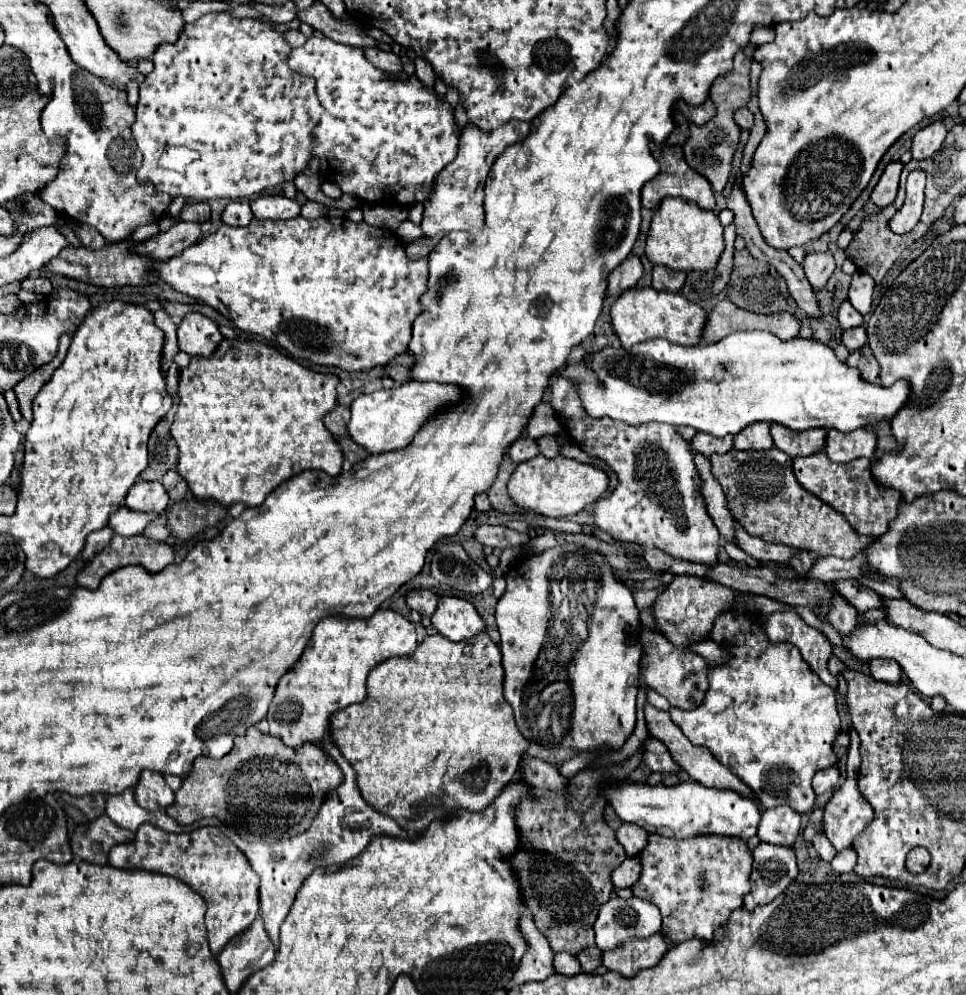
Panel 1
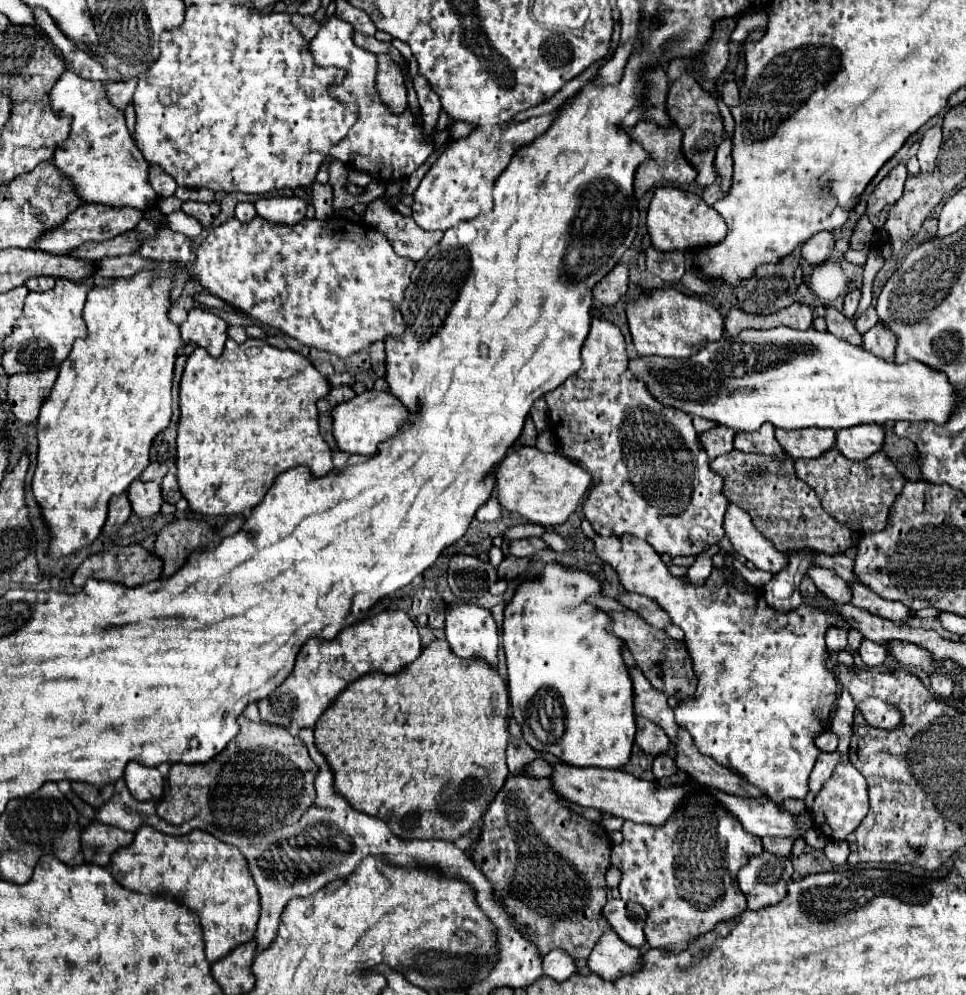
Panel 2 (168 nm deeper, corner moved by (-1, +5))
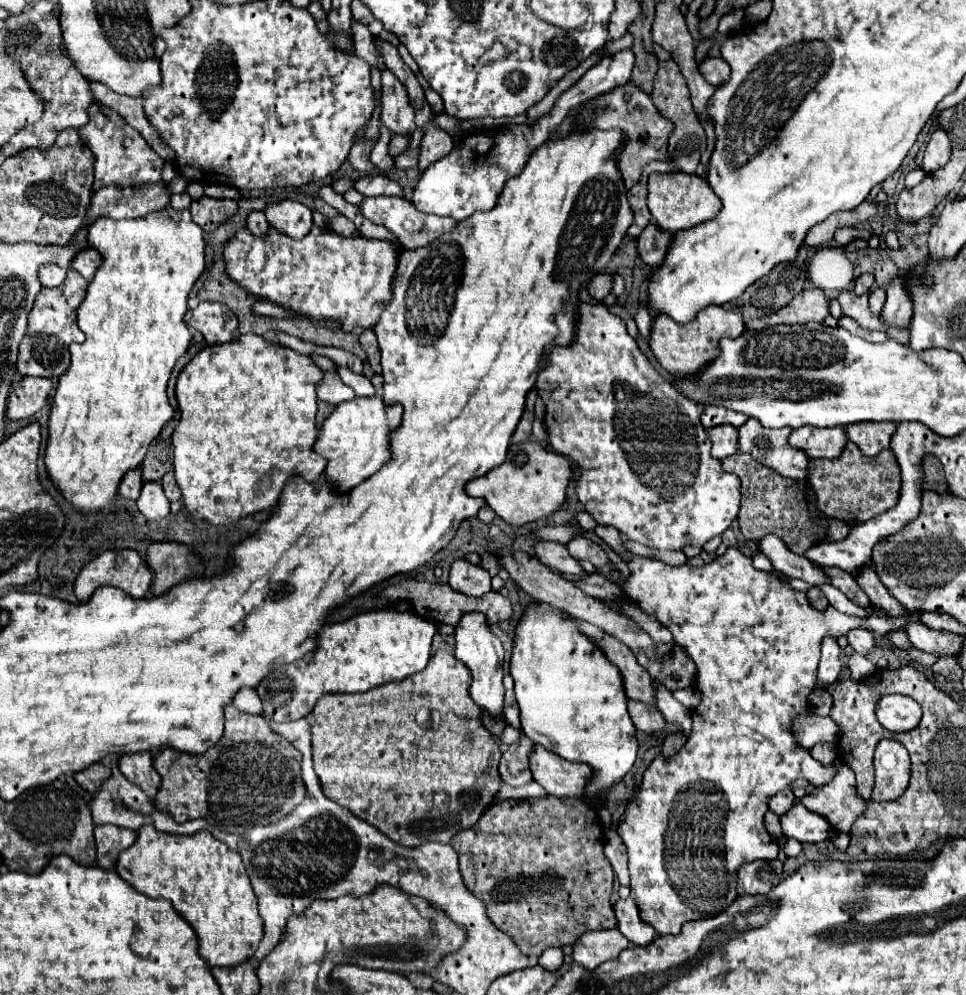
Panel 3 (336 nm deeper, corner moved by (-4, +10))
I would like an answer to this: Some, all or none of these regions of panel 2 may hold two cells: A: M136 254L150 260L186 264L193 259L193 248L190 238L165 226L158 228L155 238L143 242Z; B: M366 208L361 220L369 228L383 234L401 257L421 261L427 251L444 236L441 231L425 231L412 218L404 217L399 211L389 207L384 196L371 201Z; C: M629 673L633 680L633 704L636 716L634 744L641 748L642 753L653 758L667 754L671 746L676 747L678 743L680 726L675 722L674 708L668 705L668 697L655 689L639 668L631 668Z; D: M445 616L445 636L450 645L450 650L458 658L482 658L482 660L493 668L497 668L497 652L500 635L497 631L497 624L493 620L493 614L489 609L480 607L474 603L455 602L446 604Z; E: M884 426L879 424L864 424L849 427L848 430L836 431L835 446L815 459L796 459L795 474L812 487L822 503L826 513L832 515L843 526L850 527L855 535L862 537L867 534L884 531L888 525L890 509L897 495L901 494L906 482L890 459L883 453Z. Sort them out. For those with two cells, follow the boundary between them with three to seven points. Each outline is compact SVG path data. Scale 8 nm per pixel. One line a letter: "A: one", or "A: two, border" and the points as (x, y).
A: one
B: one
C: two, border (636, 716), (648, 718), (654, 722), (668, 737), (671, 745)
D: one
E: two, border (834, 447), (845, 457), (852, 460), (861, 460), (873, 452), (881, 451)

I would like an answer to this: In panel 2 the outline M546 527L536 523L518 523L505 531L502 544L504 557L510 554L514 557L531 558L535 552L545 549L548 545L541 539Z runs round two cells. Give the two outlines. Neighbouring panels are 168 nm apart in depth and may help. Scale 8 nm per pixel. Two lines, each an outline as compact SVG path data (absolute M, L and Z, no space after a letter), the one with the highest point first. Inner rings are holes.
M526 522L524 524L518 523L518 525L514 525L511 528L505 531L505 540L503 540L502 544L502 553L504 557L508 557L509 548L508 544L511 540L521 540L522 538L527 537L539 537L543 536L546 531L546 527L544 525L539 525L536 523Z
M527 537L521 540L511 540L509 541L508 548L509 554L514 557L527 557L531 558L535 552L543 550L548 545L539 537Z

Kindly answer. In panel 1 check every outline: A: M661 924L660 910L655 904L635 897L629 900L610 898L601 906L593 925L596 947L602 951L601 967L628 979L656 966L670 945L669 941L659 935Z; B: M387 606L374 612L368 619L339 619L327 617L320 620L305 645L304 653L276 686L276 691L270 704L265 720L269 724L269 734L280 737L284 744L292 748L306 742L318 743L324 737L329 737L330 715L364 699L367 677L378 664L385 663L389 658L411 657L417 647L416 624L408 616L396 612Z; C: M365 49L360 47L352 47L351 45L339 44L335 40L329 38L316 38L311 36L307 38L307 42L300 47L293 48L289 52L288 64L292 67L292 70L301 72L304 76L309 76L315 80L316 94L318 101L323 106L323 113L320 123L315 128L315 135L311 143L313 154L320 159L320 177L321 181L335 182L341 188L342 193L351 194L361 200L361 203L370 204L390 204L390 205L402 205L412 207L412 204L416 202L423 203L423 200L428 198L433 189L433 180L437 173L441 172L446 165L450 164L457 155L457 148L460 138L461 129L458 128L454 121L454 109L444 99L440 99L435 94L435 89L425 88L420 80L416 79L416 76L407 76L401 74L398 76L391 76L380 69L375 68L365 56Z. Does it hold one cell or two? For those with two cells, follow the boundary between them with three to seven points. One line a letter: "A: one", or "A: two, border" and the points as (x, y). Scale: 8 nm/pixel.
A: two, border (658, 933), (656, 932), (646, 938), (626, 939), (616, 947), (602, 951)
B: one
C: one

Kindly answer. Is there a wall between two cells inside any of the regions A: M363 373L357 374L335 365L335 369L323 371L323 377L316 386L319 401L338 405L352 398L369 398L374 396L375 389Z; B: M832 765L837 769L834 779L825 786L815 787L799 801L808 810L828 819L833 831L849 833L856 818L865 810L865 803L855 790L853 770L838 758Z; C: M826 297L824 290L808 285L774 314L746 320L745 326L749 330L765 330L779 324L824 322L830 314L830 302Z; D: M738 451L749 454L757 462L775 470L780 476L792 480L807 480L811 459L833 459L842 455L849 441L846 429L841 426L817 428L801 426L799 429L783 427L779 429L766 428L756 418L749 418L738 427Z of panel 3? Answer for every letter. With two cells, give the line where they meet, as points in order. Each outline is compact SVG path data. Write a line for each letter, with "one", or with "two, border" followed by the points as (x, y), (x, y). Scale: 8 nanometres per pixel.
A: two, border (335, 369), (339, 377), (355, 396)
B: one
C: one
D: two, border (792, 429), (789, 433), (788, 442), (793, 447), (798, 447), (810, 459)

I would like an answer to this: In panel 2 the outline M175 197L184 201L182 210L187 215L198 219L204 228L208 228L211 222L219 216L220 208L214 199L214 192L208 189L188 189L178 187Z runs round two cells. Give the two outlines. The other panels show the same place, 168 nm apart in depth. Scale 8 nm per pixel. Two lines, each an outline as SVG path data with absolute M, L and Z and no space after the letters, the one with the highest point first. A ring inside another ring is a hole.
M178 187L176 189L175 197L181 200L198 200L198 201L212 201L214 199L214 192L208 189L188 189Z
M184 200L182 210L194 219L198 219L204 228L208 228L220 212L216 202L198 200Z

